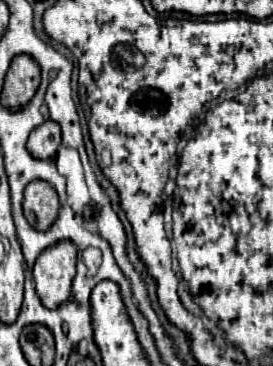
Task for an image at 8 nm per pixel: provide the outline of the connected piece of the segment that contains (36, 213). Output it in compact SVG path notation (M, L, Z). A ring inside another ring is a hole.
M34 180L24 190L24 216L36 230L48 230L58 218L58 194L48 182Z

